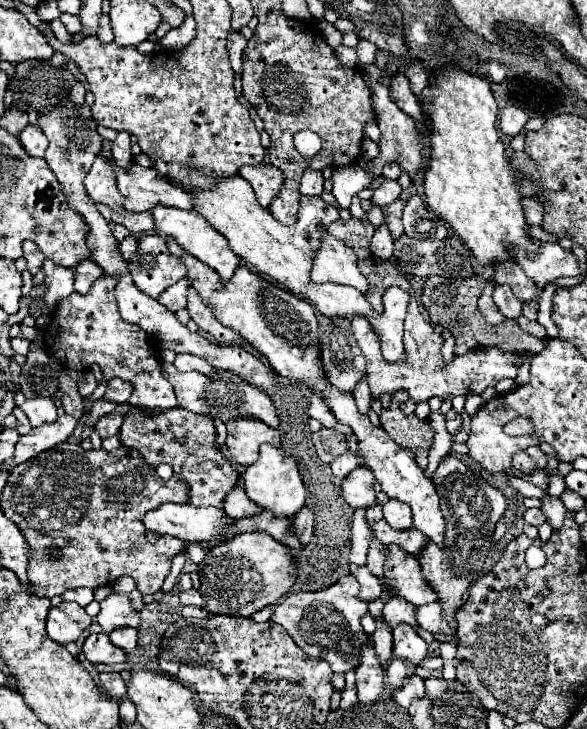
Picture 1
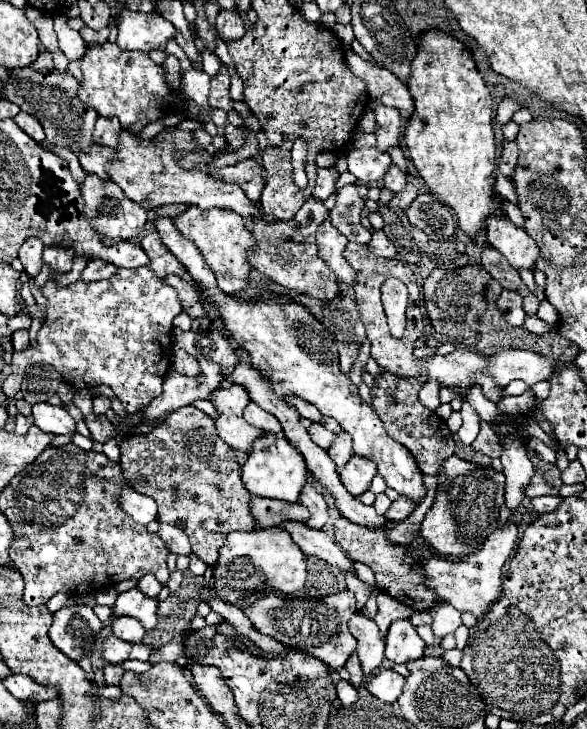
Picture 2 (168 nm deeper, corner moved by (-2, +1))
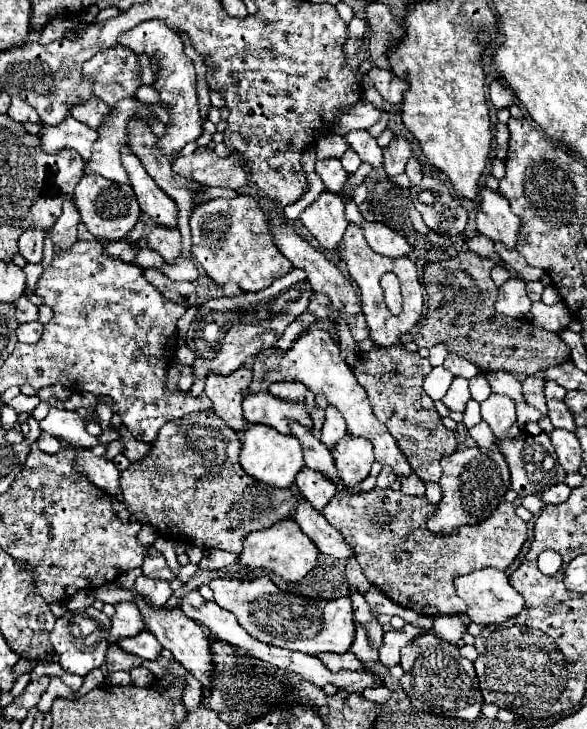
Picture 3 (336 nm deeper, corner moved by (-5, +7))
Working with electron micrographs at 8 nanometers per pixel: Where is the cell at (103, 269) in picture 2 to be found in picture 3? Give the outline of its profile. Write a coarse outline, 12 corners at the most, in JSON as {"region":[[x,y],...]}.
{"region":[[113,241],[105,253],[125,263],[135,261],[135,247],[125,241]]}

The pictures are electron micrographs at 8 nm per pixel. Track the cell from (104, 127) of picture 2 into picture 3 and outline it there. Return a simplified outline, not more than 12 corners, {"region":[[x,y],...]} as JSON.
{"region":[[95,97],[71,115],[99,131],[111,107]]}

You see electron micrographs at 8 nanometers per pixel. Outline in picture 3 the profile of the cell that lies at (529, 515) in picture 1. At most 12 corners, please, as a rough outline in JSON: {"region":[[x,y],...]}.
{"region":[[565,483],[543,491],[543,503],[567,501],[571,489]]}

